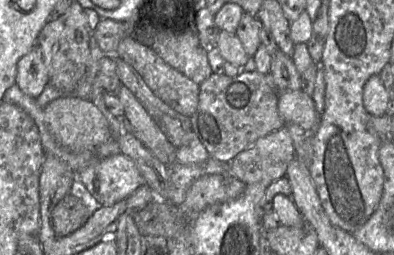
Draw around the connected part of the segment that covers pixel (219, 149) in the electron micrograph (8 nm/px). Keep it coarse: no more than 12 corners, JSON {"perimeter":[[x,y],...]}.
{"perimeter":[[212,73],[192,130],[230,162],[285,126],[272,76]]}

